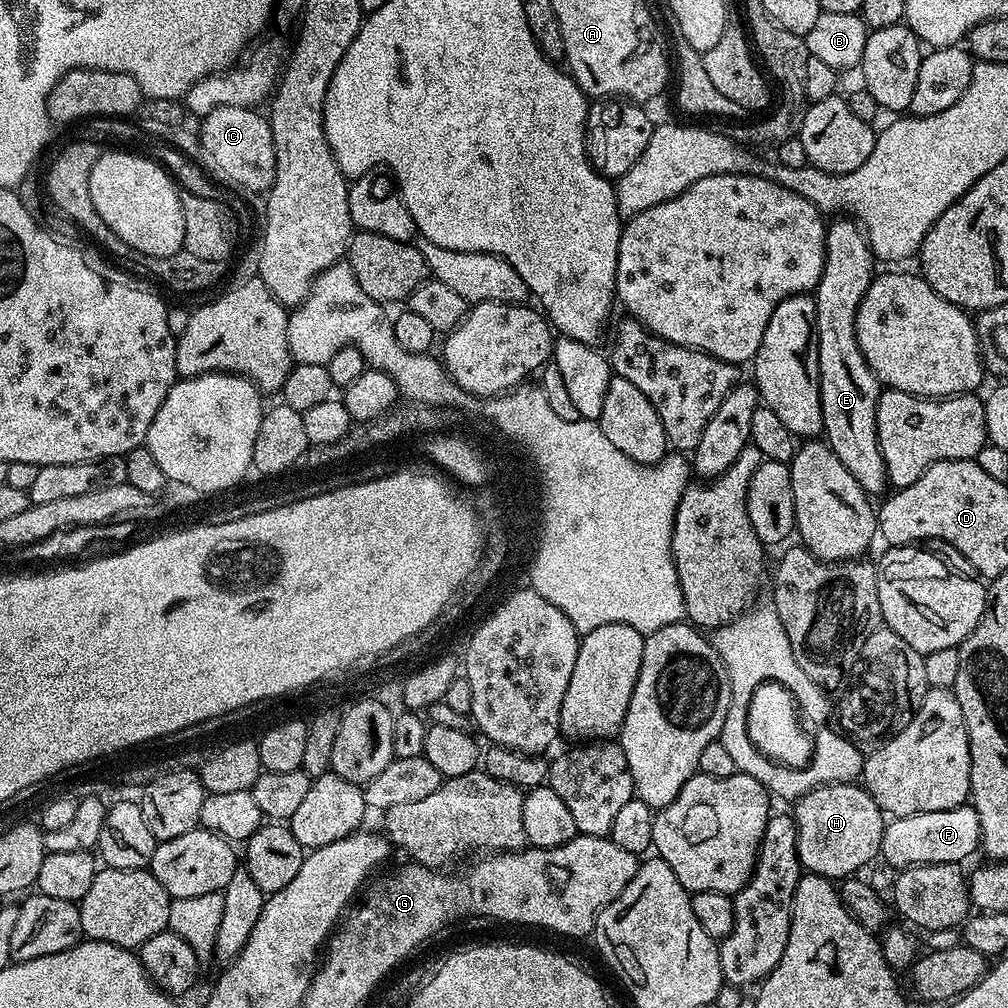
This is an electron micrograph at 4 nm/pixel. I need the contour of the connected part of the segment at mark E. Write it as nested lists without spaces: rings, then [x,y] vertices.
[[[836,218],[824,234],[824,273],[814,289],[816,341],[822,394],[823,439],[838,454],[842,466],[854,474],[858,486],[869,494],[889,487],[886,462],[878,446],[876,407],[882,385],[870,370],[856,337],[858,306],[872,285],[874,257],[864,229],[852,218]]]

